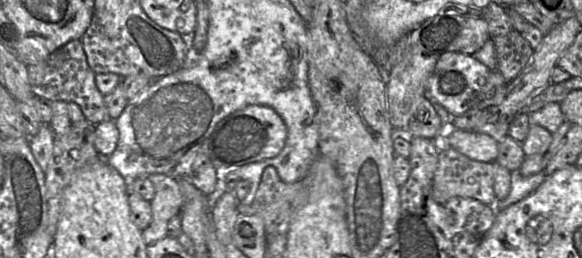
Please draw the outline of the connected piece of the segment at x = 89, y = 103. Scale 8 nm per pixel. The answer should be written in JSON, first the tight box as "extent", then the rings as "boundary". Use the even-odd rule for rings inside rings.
{"extent":[28,40,109,124],"boundary":[[[72,40],[51,53],[39,64],[28,67],[28,79],[32,94],[41,100],[74,102],[79,105],[87,121],[98,124],[109,120],[104,95],[98,90],[96,74],[87,63],[81,40]]]}

